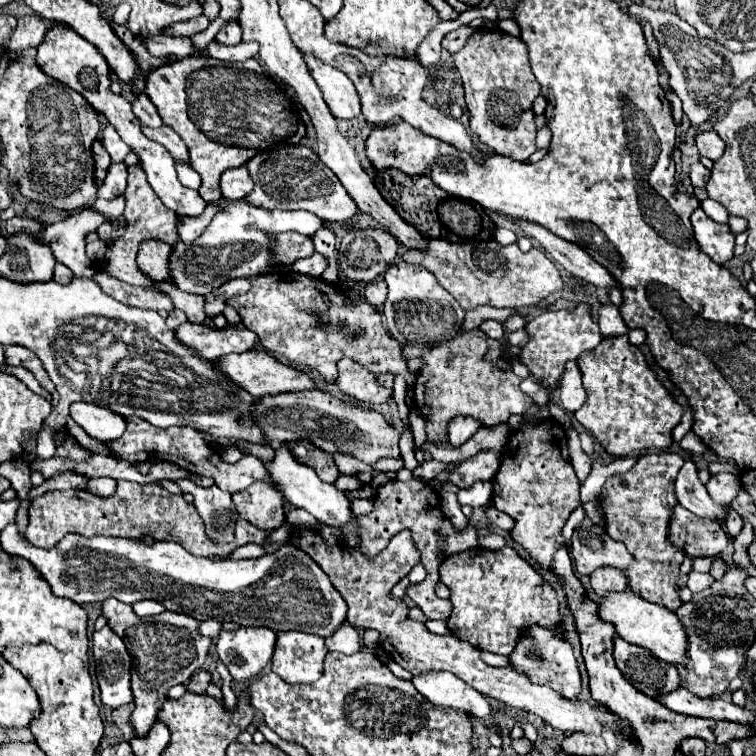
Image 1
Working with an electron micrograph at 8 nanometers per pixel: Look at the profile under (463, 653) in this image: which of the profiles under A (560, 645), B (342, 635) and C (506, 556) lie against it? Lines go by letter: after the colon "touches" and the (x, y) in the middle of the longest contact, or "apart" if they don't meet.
A: touches (541, 684)
B: touches (350, 624)
C: touches (465, 641)

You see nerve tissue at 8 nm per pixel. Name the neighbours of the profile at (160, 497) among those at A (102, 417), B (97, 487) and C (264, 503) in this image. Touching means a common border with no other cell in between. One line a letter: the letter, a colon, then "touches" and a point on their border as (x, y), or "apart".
A: apart
B: touches (102, 496)
C: touches (253, 524)

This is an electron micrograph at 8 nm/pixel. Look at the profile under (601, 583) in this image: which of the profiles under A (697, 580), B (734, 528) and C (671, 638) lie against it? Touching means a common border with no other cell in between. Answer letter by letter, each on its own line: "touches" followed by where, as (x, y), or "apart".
A: apart
B: apart
C: touches (613, 591)

